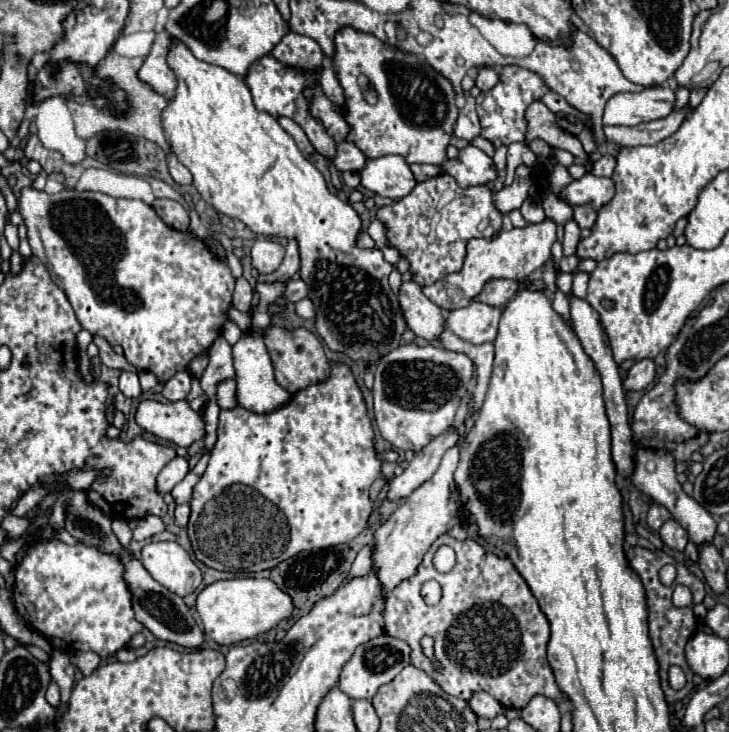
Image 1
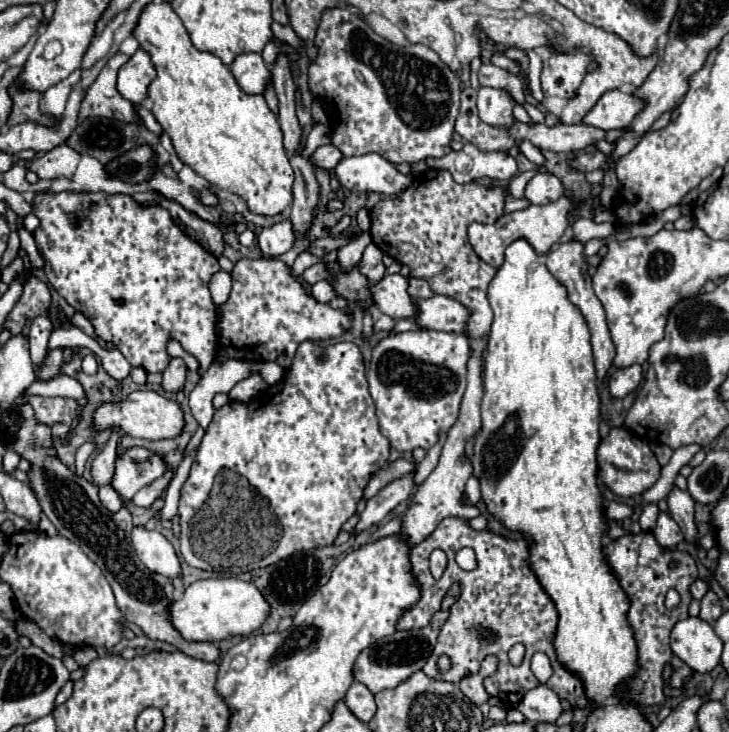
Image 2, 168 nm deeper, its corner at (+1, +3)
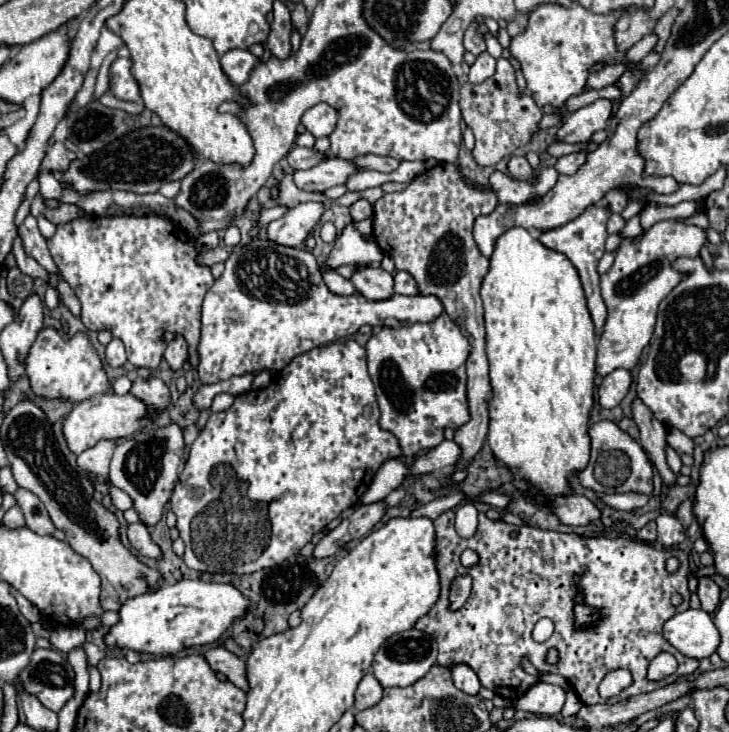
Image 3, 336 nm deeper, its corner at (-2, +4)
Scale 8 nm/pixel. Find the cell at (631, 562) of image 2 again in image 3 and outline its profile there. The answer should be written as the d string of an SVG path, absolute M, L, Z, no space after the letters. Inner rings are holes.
M453 510L443 512L433 522L437 532L437 570L441 576L441 596L429 614L415 624L417 630L435 636L439 644L437 664L469 664L485 688L493 690L505 700L515 700L537 682L537 678L529 676L521 666L521 660L527 656L537 670L555 672L567 678L581 696L581 702L587 706L597 702L617 704L635 694L653 692L673 684L681 676L689 676L697 670L699 660L683 656L663 638L665 620L689 608L689 560L679 548L669 550L669 558L675 556L681 562L679 570L669 574L665 568L665 550L655 550L651 544L641 544L627 538L583 538L577 534L551 532L533 526L515 526L503 520L495 522L485 514L479 514L477 534L469 540L463 540L457 536L453 522ZM465 548L477 548L479 554L479 562L471 568L459 564L459 556ZM465 574L473 578L473 590L459 610L449 610L451 580ZM579 582L583 582L585 606L591 606L599 612L599 618L589 626L575 626L573 608ZM675 592L683 598L679 606L671 604L671 596ZM507 604L523 610L527 626L523 636L513 646L495 646L489 638L489 632L493 630L493 624L501 622L503 608ZM541 618L551 618L555 632L547 642L537 644L531 638L531 630ZM551 648L559 652L557 664L547 662L547 652ZM661 652L671 652L677 658L679 668L669 678L651 682L647 680L647 666ZM615 668L629 670L633 674L633 682L617 696L601 700L597 686L603 676Z

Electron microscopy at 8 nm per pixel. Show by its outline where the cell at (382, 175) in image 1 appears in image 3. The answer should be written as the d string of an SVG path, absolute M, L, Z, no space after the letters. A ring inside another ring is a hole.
M329 156L321 160L321 164L309 168L309 170L295 170L293 182L297 188L305 192L323 192L331 186L345 184L351 174L355 174L357 168L349 160L341 160L335 156Z

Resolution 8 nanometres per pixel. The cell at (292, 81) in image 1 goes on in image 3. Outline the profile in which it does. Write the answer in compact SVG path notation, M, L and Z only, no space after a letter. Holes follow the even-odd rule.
M229 50L219 58L219 62L225 76L233 84L243 84L249 78L253 66L257 64L257 58L247 50Z

